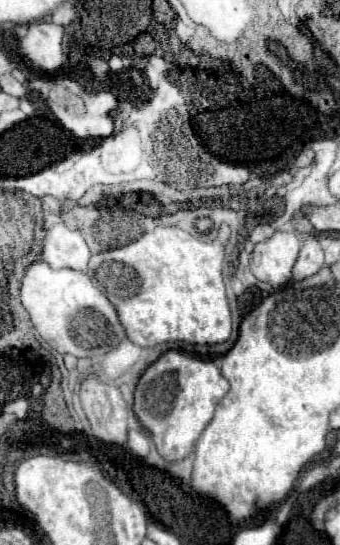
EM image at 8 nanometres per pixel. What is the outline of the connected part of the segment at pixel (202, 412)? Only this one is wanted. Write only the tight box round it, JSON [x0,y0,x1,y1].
[134,350,230,462]

